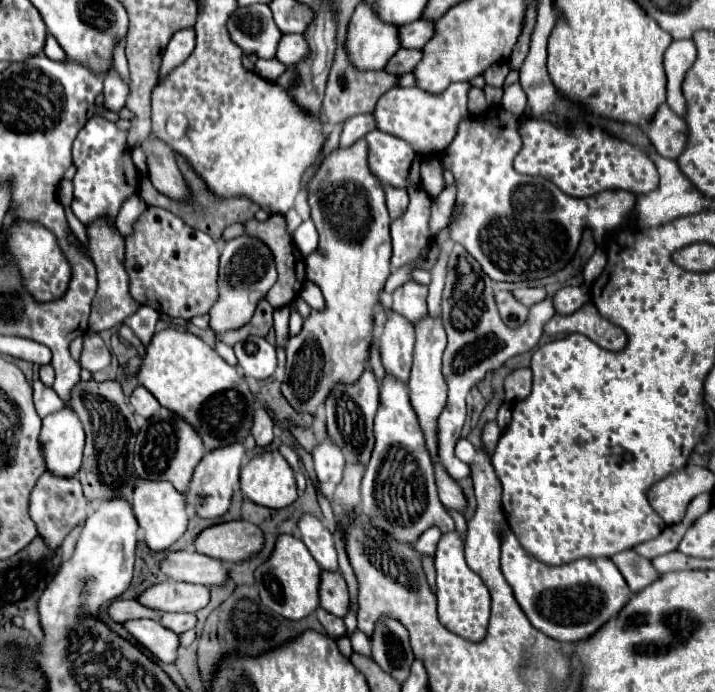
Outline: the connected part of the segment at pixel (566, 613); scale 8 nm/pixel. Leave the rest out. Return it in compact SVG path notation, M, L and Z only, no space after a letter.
M507 532L503 538L501 572L505 580L509 580L509 586L529 622L549 638L563 644L575 644L593 636L593 632L617 616L631 598L627 582L611 558L581 558L563 566L549 566L535 560L519 544L513 532Z

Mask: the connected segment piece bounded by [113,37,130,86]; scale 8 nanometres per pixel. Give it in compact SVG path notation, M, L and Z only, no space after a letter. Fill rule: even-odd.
M124 37L114 48L114 68L122 78L122 80L129 86L130 77L128 70L128 63L125 56L126 37Z

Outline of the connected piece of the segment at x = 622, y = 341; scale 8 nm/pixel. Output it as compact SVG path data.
M589 302L577 312L569 316L555 314L547 324L545 324L545 334L557 336L557 334L569 334L569 332L581 332L587 338L591 338L595 344L599 344L605 350L619 352L627 344L627 336L621 328L605 320L597 308Z

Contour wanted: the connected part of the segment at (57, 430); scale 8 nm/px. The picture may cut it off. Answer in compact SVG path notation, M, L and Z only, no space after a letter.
M69 408L43 418L41 452L47 472L53 476L75 476L81 468L85 432L81 420Z

